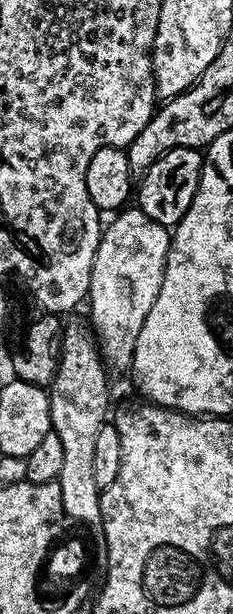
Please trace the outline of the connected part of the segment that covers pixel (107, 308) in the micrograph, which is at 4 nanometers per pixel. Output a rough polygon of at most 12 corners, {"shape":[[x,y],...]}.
{"shape":[[103,228],[87,298],[98,351],[131,368],[164,280],[169,228]]}

